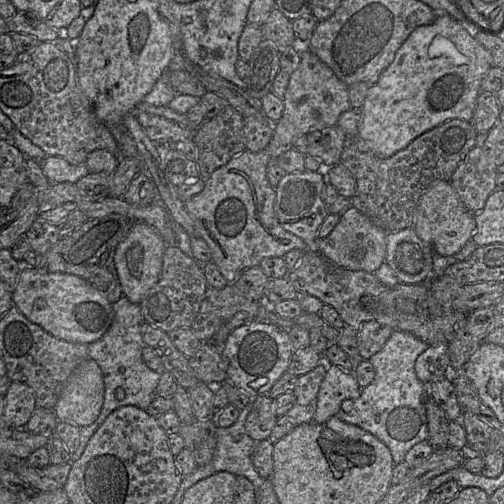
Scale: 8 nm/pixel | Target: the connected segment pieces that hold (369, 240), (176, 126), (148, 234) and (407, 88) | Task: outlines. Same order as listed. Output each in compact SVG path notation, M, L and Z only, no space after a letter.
M354 207L340 215L333 231L324 239L317 239L317 252L339 267L374 273L385 261L387 233Z
M143 101L132 112L144 133L162 147L173 147L179 141L193 141L193 129L187 114L180 114L168 106L156 107Z
M135 222L126 238L118 244L114 262L123 296L130 302L140 304L146 293L159 281L166 248L160 234L144 222Z
M438 14L432 23L418 26L410 33L408 38L396 51L395 57L391 64L381 73L378 81L369 87L364 103L360 108L362 117L356 137L363 140L368 146L369 151L376 157L386 159L405 149L414 139L423 133L438 127L445 122L453 119L461 119L469 122L473 117L476 100L480 94L481 81L485 73L492 66L492 55L484 46L482 46L459 22L457 22L451 16L448 14Z

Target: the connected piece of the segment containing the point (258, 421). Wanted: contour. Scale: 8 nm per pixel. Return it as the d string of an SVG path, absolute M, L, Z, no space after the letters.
M267 394L253 397L251 411L245 421L245 431L256 442L267 440L277 419L272 398Z

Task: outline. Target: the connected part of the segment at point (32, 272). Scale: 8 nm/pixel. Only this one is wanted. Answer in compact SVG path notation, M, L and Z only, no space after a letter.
M23 268L12 299L13 305L29 321L53 337L67 342L90 344L108 330L113 319L113 305L107 298L83 278L68 273Z

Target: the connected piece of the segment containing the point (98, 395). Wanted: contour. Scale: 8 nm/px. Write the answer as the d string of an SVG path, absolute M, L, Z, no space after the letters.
M93 359L81 362L66 380L53 409L58 421L84 427L92 424L104 403L102 370Z

